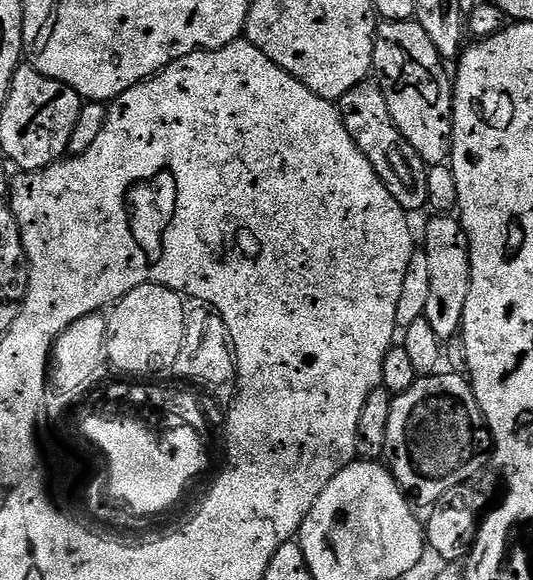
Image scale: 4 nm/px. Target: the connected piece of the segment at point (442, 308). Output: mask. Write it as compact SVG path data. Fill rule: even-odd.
M439 213L426 226L426 270L430 273L430 290L426 295L424 316L444 344L459 337L464 308L469 302L473 284L470 267L470 245L461 221L449 213Z

